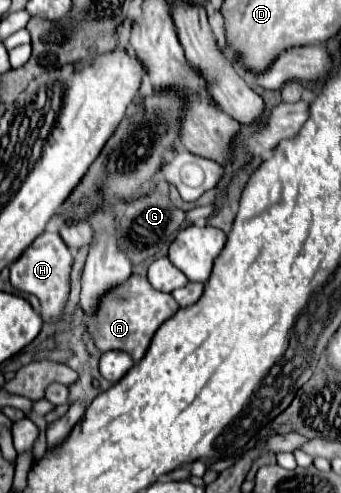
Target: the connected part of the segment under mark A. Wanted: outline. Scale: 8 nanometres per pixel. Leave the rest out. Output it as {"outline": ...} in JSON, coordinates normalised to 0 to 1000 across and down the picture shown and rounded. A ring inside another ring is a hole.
{"outline":[[[387,556],[370,572],[323,584],[311,596],[299,596],[282,633],[246,637],[246,665],[252,673],[270,682],[282,706],[293,714],[317,714],[317,710],[364,710],[387,722],[393,734],[411,734],[446,694],[446,682],[457,677],[457,669],[475,661],[475,653],[487,653],[493,645],[504,645],[522,633],[522,617],[510,613],[510,604],[499,596],[481,596],[457,584],[446,584],[428,572],[428,560],[411,556]]]}

